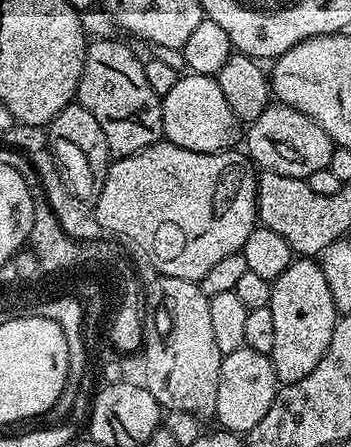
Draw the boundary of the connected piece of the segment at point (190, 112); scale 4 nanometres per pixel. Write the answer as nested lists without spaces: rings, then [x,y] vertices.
[[[181,74],[174,89],[162,96],[160,108],[164,139],[182,149],[214,153],[235,148],[239,139],[241,142],[242,124],[230,109],[230,105],[226,105],[226,96],[218,81],[211,75]]]

